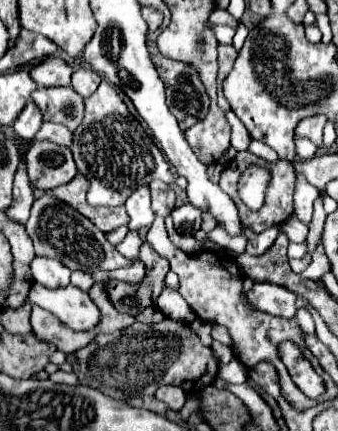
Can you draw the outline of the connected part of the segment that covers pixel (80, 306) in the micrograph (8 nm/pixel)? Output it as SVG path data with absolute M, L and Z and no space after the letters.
M33 282L29 302L55 314L73 330L91 330L99 322L99 310L87 292L69 284L65 288L45 288Z

